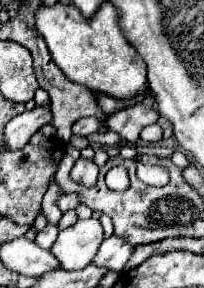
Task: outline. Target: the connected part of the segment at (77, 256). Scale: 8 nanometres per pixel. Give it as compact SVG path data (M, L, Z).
M98 219L76 221L58 233L52 253L62 263L62 269L84 269L92 263L96 249L104 241L102 225Z

